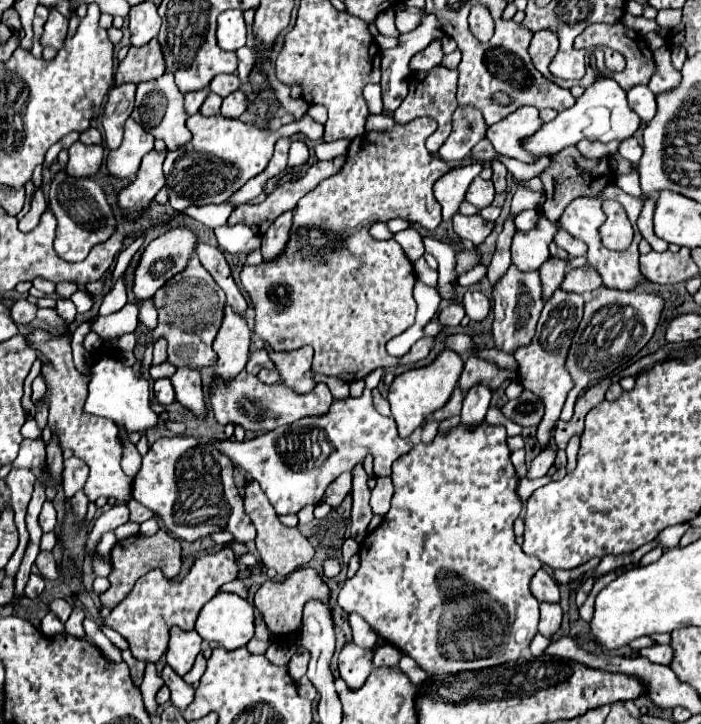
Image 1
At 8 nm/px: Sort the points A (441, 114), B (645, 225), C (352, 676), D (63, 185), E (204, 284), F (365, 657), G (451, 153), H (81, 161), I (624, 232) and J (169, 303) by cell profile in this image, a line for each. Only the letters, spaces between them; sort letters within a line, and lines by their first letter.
A
B
C F
D
E J
G
H
I

